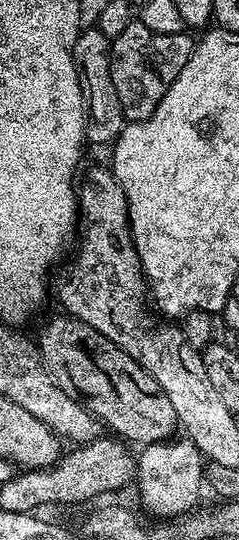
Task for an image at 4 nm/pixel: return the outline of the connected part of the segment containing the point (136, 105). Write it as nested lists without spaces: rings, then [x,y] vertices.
[[[133,19],[126,27],[126,31],[122,31],[122,35],[111,38],[110,79],[114,83],[118,103],[122,103],[125,122],[145,121],[150,115],[154,115],[158,103],[162,103],[166,91],[170,91],[174,79],[178,79],[182,67],[186,67],[186,63],[190,59],[194,41],[193,38],[190,39],[188,36],[187,32],[175,33],[174,35],[158,35],[158,31],[150,31],[150,27],[143,25],[139,19]]]

